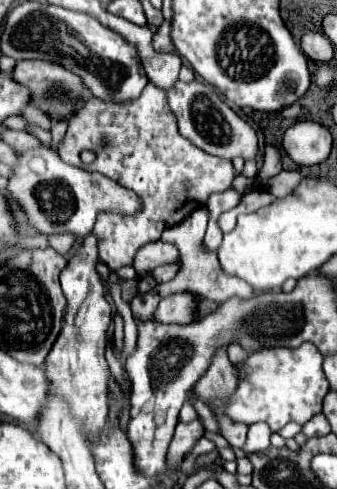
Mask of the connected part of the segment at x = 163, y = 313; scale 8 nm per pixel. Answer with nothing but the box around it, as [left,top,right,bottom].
[155,294,193,324]

